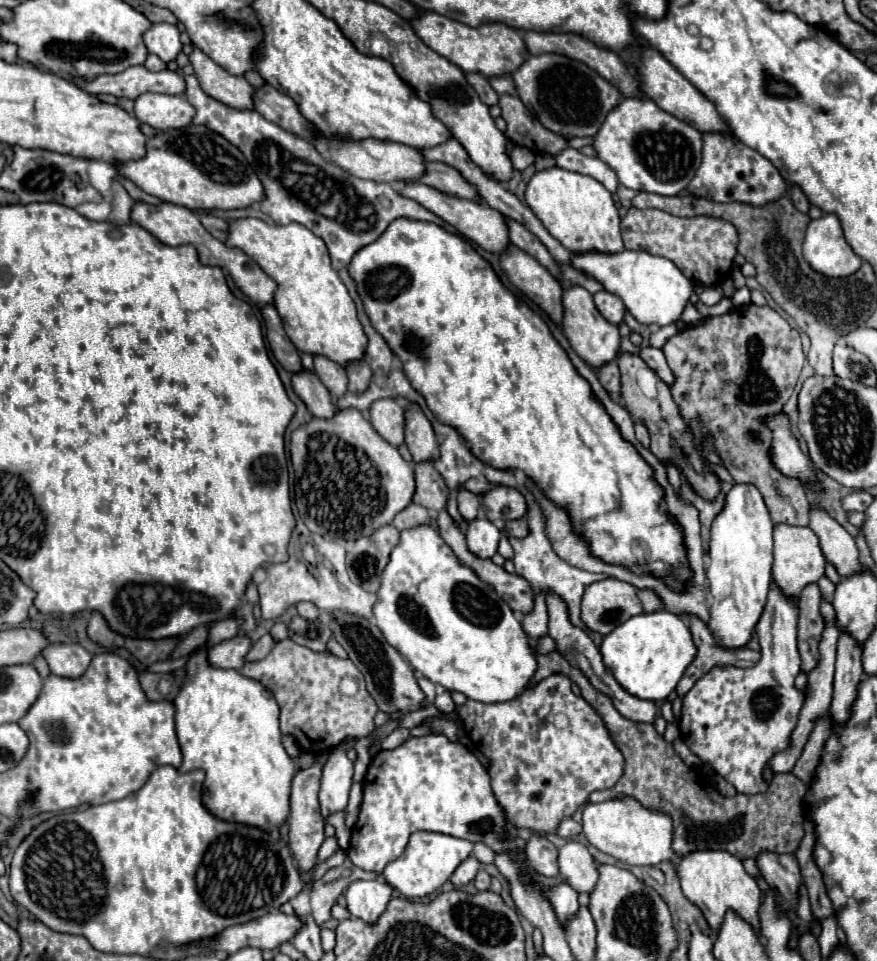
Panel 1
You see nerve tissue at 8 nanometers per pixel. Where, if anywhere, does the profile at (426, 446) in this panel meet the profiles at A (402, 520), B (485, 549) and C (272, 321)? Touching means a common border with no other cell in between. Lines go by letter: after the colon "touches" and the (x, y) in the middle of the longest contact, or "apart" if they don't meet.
A: apart
B: apart
C: apart

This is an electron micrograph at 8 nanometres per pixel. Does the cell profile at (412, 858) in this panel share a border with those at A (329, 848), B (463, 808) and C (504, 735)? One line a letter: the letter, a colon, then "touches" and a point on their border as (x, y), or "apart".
A: apart
B: touches (428, 831)
C: apart

